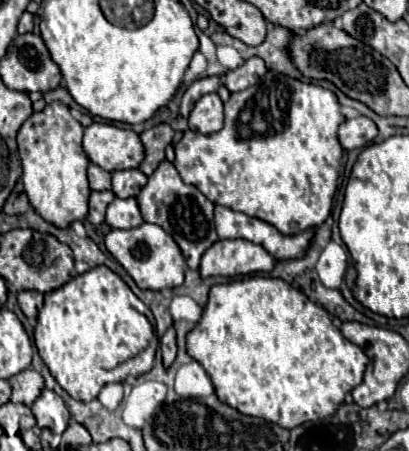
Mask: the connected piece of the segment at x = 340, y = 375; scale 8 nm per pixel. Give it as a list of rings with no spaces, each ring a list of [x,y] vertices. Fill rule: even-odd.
[[[246,277],[246,279],[232,281],[232,283],[212,285],[210,293],[208,293],[208,303],[202,311],[202,319],[188,333],[186,347],[188,347],[188,355],[194,357],[204,367],[204,371],[210,375],[220,401],[232,405],[234,409],[238,409],[244,415],[268,419],[268,421],[272,421],[272,423],[276,423],[284,429],[294,429],[294,427],[302,425],[304,421],[316,421],[316,419],[324,419],[324,417],[332,415],[336,411],[336,407],[344,401],[346,393],[350,393],[356,385],[362,383],[362,375],[364,375],[364,369],[366,369],[366,363],[368,363],[366,353],[358,345],[344,339],[344,335],[340,333],[338,327],[334,327],[334,323],[332,323],[332,319],[330,319],[330,315],[324,307],[318,307],[316,303],[312,303],[302,291],[298,291],[290,283],[286,283],[282,279],[272,279],[272,277]]]

